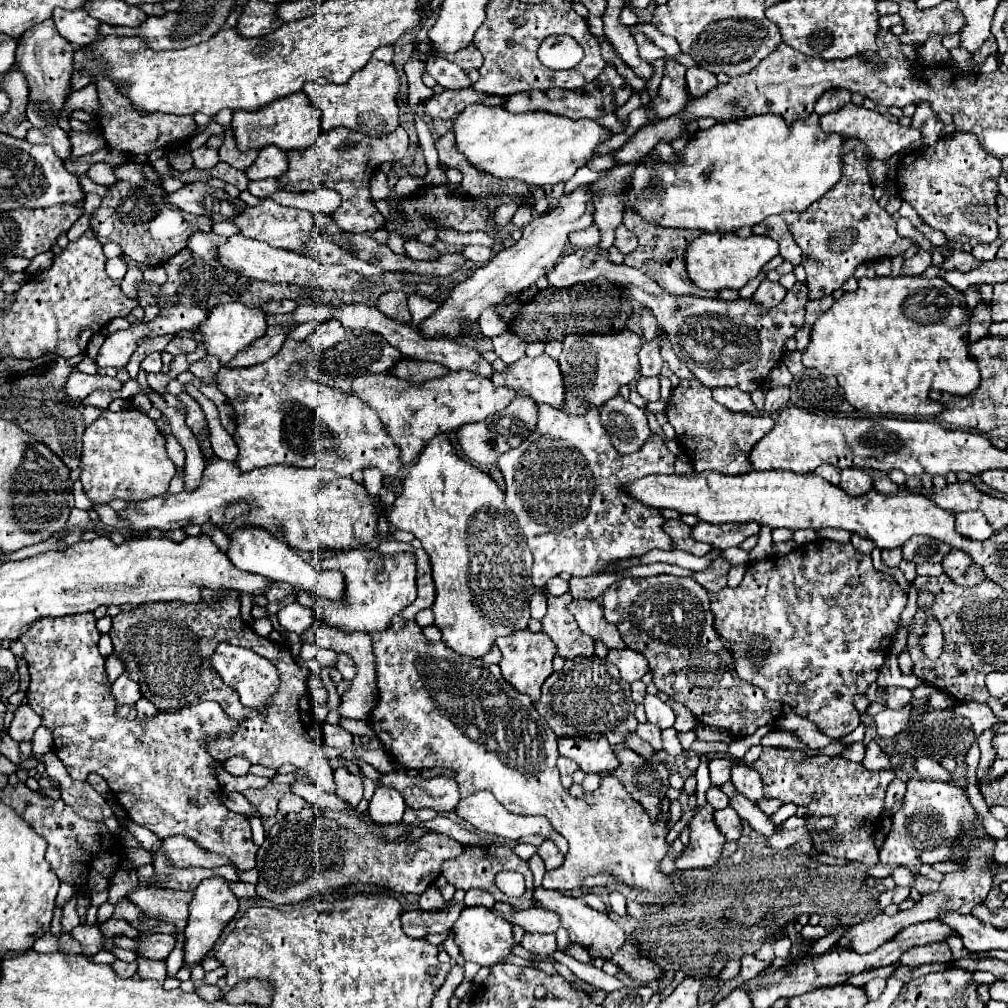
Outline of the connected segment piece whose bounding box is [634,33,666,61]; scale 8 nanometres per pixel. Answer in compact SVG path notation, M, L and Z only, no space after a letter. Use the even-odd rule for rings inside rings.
M636 33L634 35L634 39L636 39L636 45L638 45L638 55L640 55L640 59L644 59L644 61L654 61L652 57L664 57L666 53L660 49L660 47L656 47L646 35L642 35L642 33Z

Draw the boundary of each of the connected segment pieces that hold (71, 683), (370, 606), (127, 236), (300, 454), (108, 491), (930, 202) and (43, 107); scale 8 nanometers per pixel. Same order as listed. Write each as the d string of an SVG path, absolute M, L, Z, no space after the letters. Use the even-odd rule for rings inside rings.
M94 613L66 615L58 619L38 619L20 637L26 647L26 663L30 669L28 705L42 717L42 725L54 731L54 749L72 779L82 779L90 773L98 773L106 779L108 787L128 811L128 817L156 833L160 839L170 835L186 835L202 849L228 857L238 869L252 869L256 865L258 847L252 841L250 823L243 814L228 811L222 803L223 790L216 779L216 759L206 749L208 737L234 735L240 721L232 721L214 701L202 701L178 711L160 711L144 719L118 717L118 703L112 695L112 683L108 681L106 661L98 651L100 631L96 629ZM152 721L152 735L146 735L146 723Z
M352 549L324 559L320 569L336 569L346 581L346 597L342 603L330 603L328 607L328 601L314 599L316 607L322 609L320 617L334 627L364 633L382 631L394 615L416 599L416 559L410 553L382 555L376 549Z
M124 163L116 165L112 171L118 181L108 187L108 193L102 197L100 207L90 215L90 227L94 233L98 233L100 225L108 221L112 225L112 231L100 241L118 243L128 259L146 267L164 265L170 257L186 247L194 231L212 231L212 219L208 215L192 215L166 201L168 193L162 189L160 175L150 163Z
M286 337L286 343L272 359L244 369L220 367L218 373L214 375L218 389L228 397L228 401L234 407L234 419L238 425L234 441L240 449L236 457L238 467L242 471L252 471L270 465L318 467L318 469L330 469L340 477L350 477L358 469L376 467L380 469L382 477L394 477L404 463L380 415L368 403L364 403L354 395L346 395L342 391L330 389L328 385L312 379L294 379L294 375L290 375L288 369L290 363L298 363L298 359L302 359L302 363L310 361L310 347L306 347L304 341L292 341L290 337Z
M138 409L120 413L104 411L104 415L86 427L80 469L80 481L92 503L108 503L114 497L134 501L144 499L146 495L168 493L168 483L176 473L176 467L166 453L164 435L158 431L154 419Z
M956 133L954 137L938 139L930 147L920 147L908 153L898 167L898 187L900 197L918 211L920 219L926 225L942 231L952 241L974 247L980 243L994 243L998 239L998 223L996 223L996 219L1000 217L996 209L998 175L1000 175L1000 161L982 149L978 137L974 133Z
M46 19L26 31L18 41L16 65L24 73L30 85L30 103L28 103L28 121L34 127L46 127L58 121L58 111L62 109L68 93L70 93L70 77L73 72L74 47L62 35L52 19Z

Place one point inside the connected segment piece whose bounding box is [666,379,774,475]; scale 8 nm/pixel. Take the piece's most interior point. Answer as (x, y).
(715, 439)

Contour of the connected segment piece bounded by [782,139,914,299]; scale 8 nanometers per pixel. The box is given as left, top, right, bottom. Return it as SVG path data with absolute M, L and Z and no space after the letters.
M846 139L842 157L846 171L834 189L802 213L782 213L796 245L802 249L802 267L808 275L806 285L810 289L810 299L822 299L840 289L842 283L854 275L860 263L874 261L878 257L896 257L914 245L912 239L902 237L896 231L896 221L872 197L874 187L866 169L872 155L868 155L866 147L862 147L858 139Z

